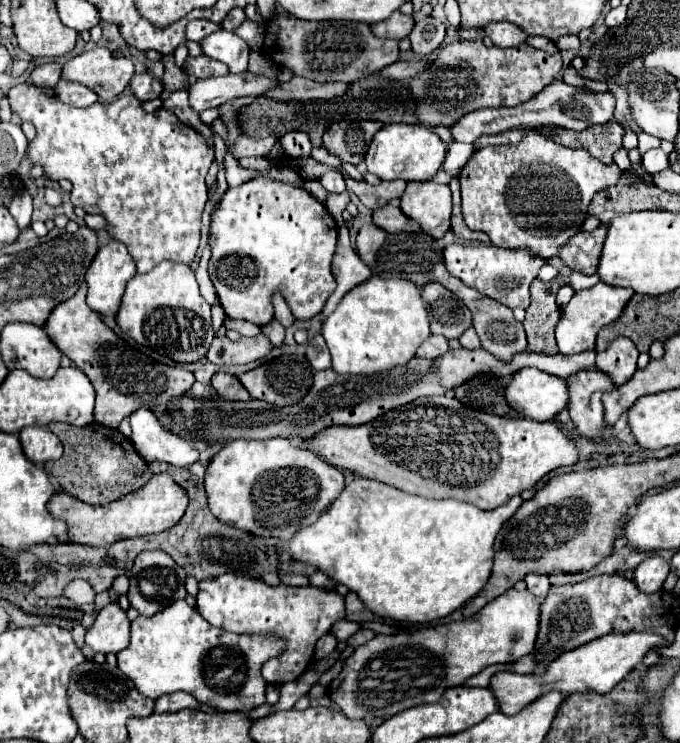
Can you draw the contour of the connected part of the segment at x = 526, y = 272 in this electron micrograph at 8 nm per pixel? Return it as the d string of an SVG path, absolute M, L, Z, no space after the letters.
M452 243L444 247L444 263L448 271L464 281L468 287L478 289L486 297L506 305L506 307L522 307L526 309L530 305L530 283L538 277L538 271L542 265L546 265L544 257L532 255L524 249L504 249L496 245L464 245L464 243Z

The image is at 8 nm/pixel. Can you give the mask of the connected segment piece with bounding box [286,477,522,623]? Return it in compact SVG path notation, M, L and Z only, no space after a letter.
M354 477L352 483L346 485L346 489L340 493L340 497L330 505L328 511L324 511L324 515L320 515L320 519L314 523L314 525L308 525L304 527L302 531L298 531L290 541L288 541L288 553L302 561L302 563L310 563L314 565L316 569L328 573L336 583L342 583L346 585L350 591L354 591L362 603L374 611L376 615L380 617L386 617L386 619L396 619L396 621L412 621L412 623L430 623L434 619L442 619L446 615L450 615L452 611L456 611L458 607L462 607L468 599L472 599L488 581L490 573L492 573L492 563L494 563L494 539L496 539L496 533L500 531L502 523L520 507L522 503L522 497L516 495L512 497L508 503L504 503L502 507L498 509L492 509L492 511L482 511L470 503L462 503L462 501L456 501L456 499L426 499L426 497L420 497L420 495L410 495L410 493L404 493L396 487L390 487L386 483L380 483L380 481L372 481L372 479L364 479L364 477Z

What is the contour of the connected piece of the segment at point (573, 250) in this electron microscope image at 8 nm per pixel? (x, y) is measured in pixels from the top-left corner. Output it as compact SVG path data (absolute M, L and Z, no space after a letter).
M600 225L590 233L580 231L560 249L558 257L564 261L564 265L568 265L574 271L582 271L586 275L596 273L606 231L608 231L608 225Z

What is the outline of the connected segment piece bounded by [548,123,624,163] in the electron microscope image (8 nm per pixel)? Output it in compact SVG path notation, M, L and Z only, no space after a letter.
M606 123L606 125L588 127L582 133L562 129L560 133L548 135L548 137L572 149L586 149L590 155L594 155L602 163L610 163L612 155L622 147L624 129L618 123Z

